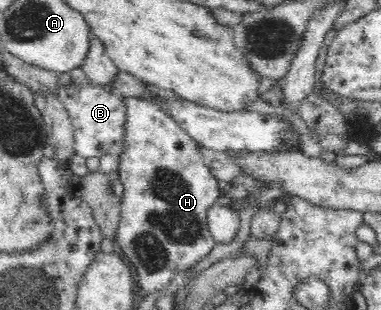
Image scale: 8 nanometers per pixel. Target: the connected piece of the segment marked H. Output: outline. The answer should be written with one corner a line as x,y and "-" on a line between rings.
127,95
122,97
122,101
125,105
125,122
122,124
123,146
117,154
119,164
116,174
123,184
123,194
119,199
120,221
114,244
123,263
135,272
134,282
141,290
151,294
164,289
175,274
195,267
201,258
213,250
216,242
208,230
207,216
224,192
217,187
218,179
203,162
189,133
177,124
171,114
163,110
163,106
137,95

